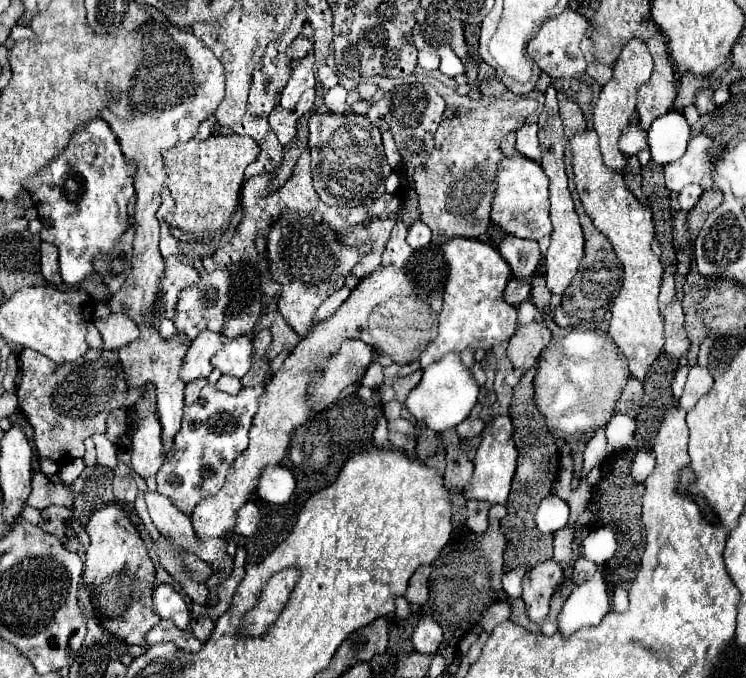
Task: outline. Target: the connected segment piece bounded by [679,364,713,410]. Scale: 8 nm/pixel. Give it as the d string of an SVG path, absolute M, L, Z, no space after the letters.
M697 364L691 366L689 378L687 378L687 384L685 384L685 392L679 400L679 406L685 408L685 410L691 410L697 404L697 400L711 390L711 386L713 386L713 378L707 372L707 368L701 368Z

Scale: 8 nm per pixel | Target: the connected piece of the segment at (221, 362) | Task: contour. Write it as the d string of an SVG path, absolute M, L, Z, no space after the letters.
M237 336L223 344L223 348L211 358L211 364L213 368L219 368L223 374L241 378L243 374L247 374L251 366L251 356L253 356L251 338Z

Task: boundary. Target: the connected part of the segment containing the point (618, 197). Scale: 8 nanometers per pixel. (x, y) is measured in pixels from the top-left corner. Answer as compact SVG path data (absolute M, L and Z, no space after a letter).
M583 132L579 136L575 136L571 142L571 152L573 152L573 168L575 168L575 186L577 186L577 194L585 206L585 212L591 216L595 228L599 228L599 232L603 232L611 244L613 250L617 254L617 258L623 264L623 286L617 294L617 298L613 300L611 306L611 322L609 322L609 336L613 338L613 342L619 346L619 350L625 354L627 362L629 362L629 372L633 378L637 380L645 380L645 374L649 370L649 366L659 358L665 338L663 338L663 318L659 314L659 286L661 286L661 276L663 276L663 264L661 260L653 254L651 250L651 242L655 236L653 230L653 220L651 220L651 210L641 204L625 186L621 174L611 172L611 168L607 168L603 164L601 152L599 152L599 136L595 132Z

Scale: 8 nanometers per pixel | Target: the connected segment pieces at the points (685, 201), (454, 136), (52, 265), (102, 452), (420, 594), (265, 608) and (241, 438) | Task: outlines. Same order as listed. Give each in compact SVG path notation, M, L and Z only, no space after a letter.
M691 184L691 186L683 188L683 190L679 192L679 204L681 204L681 210L689 212L689 210L697 204L697 200L701 198L701 194L703 194L703 188L701 188L701 186Z
M519 98L517 100L495 100L489 106L471 110L461 116L445 118L435 134L435 150L431 152L431 158L415 168L413 180L415 190L419 196L419 208L421 208L421 220L431 228L433 232L433 244L445 244L447 240L455 236L463 238L479 238L487 226L489 226L489 214L491 214L491 200L495 194L495 170L499 170L501 164L501 140L509 134L519 130L527 116L537 108L537 102L531 98Z
M49 242L41 244L41 274L49 284L59 286L61 274L59 274L59 260L57 260L57 248Z
M95 434L93 442L95 442L95 448L97 448L97 464L107 466L107 468L115 468L117 466L115 446L103 434Z
M419 566L415 570L415 574L409 580L409 588L407 588L407 602L409 604L425 604L429 598L429 574L431 568L429 566Z
M285 568L277 574L273 574L265 582L257 604L245 614L245 626L239 628L237 636L257 638L257 636L265 634L269 630L269 626L273 626L277 622L277 618L279 618L281 610L285 608L299 578L301 578L301 572L297 568Z
M213 370L207 380L209 384L201 390L199 400L193 406L185 406L181 430L175 436L173 448L167 452L167 458L155 476L157 492L169 496L175 508L185 514L191 514L199 500L221 490L233 460L249 444L251 418L257 412L257 400L263 394L263 384L243 388L237 396L221 392L217 388L219 370Z

